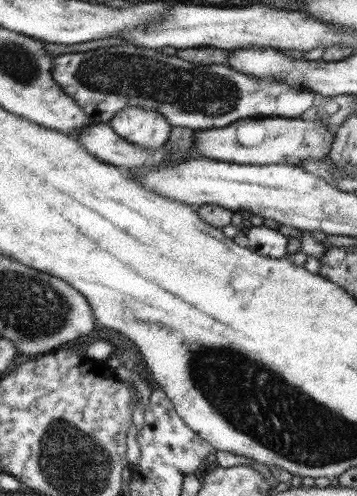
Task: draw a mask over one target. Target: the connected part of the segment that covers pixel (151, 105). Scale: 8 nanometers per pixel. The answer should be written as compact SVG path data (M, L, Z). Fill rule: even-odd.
M130 45L102 47L94 51L84 51L84 53L58 55L54 57L52 75L54 75L54 81L62 87L62 91L70 99L74 99L74 103L84 111L86 117L90 117L94 125L110 123L114 115L118 115L126 107L142 107L144 111L160 113L166 119L166 123L170 123L172 127L208 131L208 129L228 127L230 123L238 123L240 119L270 119L270 117L296 119L312 105L312 97L316 95L310 89L288 87L284 81L258 79L240 71L234 71L228 65L194 65L178 57L166 57L162 53L156 53L150 49L138 49Z

